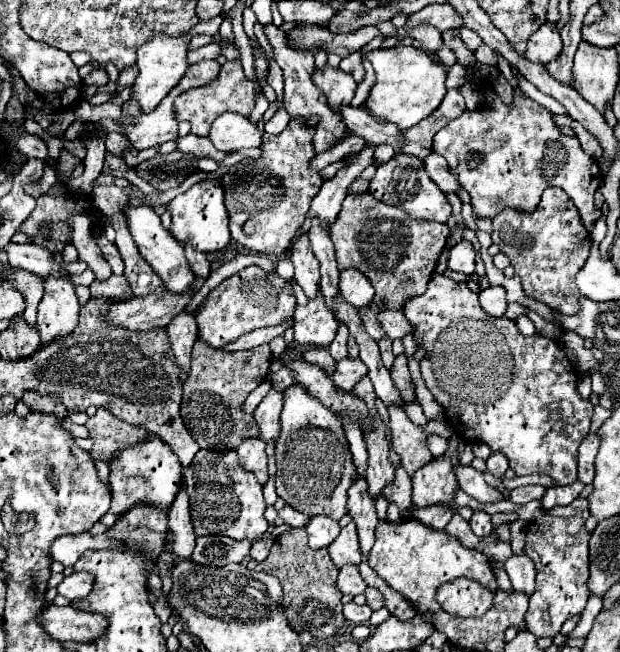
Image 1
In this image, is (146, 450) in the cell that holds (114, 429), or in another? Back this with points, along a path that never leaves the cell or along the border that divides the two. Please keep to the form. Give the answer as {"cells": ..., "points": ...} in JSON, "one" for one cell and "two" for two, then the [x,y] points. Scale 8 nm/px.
{"cells":"two","points":[[109,462],[123,448],[146,440],[149,434]]}

